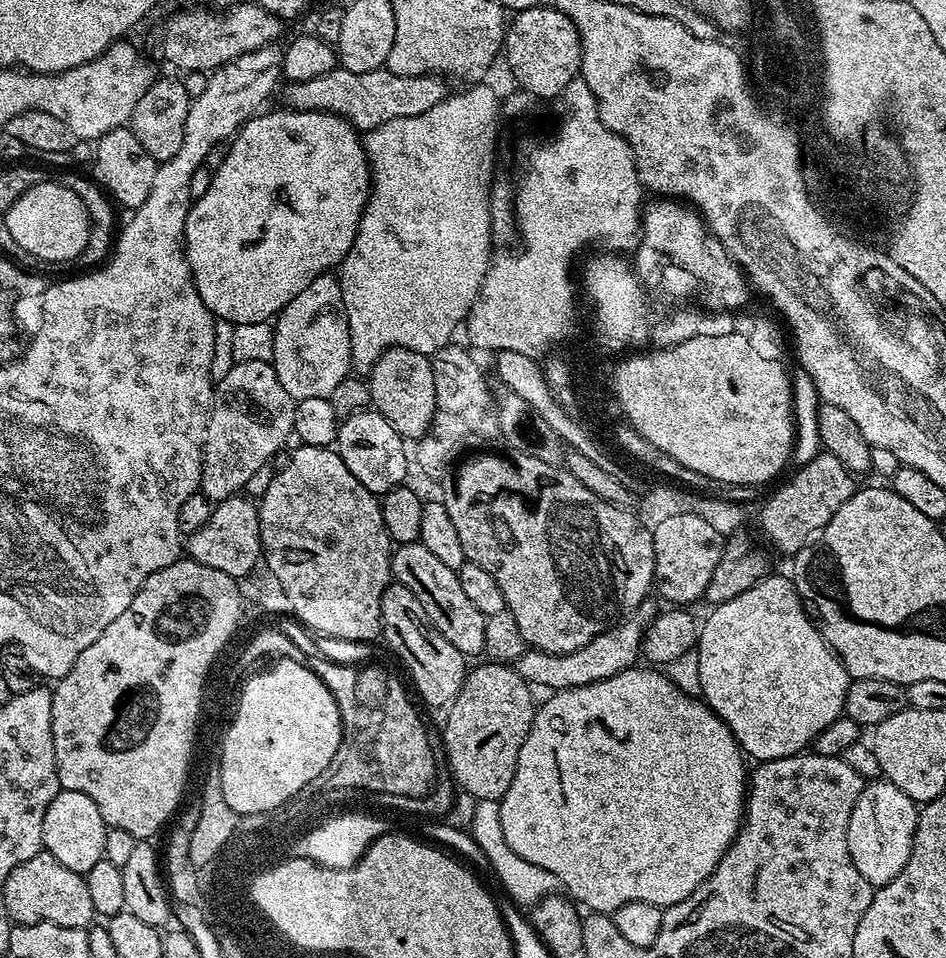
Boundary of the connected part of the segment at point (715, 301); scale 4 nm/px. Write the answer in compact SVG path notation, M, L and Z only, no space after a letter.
M656 198L653 201L643 207L641 237L652 248L666 252L678 266L700 276L698 298L707 311L736 312L743 309L752 295L751 283L720 240L709 231L701 214L691 205L671 198Z

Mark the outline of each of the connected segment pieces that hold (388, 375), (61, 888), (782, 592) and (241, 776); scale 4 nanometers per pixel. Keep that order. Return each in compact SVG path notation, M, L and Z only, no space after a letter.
M388 348L366 373L366 383L372 399L371 407L398 430L406 442L418 442L432 425L434 402L434 370L431 359L409 348Z
M43 850L34 854L34 858L22 862L22 866L14 866L14 870L10 870L10 878L6 878L2 896L3 911L13 925L37 924L49 920L58 926L88 928L96 916L94 902L90 899L83 875L62 866L54 854Z
M769 574L754 586L750 586L750 590L738 594L738 598L730 598L730 602L722 602L715 605L711 611L712 613L705 620L702 620L702 623L699 625L698 639L694 649L698 658L699 695L702 697L704 703L712 709L712 712L718 714L726 722L726 726L732 731L734 738L739 742L740 750L744 753L745 757L752 759L753 756L753 761L763 762L801 755L807 749L804 747L807 744L808 747L815 745L818 734L822 734L822 730L826 730L826 726L830 726L830 722L834 722L843 713L850 677L848 671L844 669L844 663L828 647L828 643L820 637L820 631L816 629L811 616L805 612L804 601L801 600L795 584L792 583L787 575L775 576L775 574Z
M281 659L276 665L269 672L249 675L243 681L230 723L224 730L220 754L222 794L226 794L226 802L240 816L283 809L293 796L301 795L307 784L321 776L340 745L340 711L328 687L303 663Z

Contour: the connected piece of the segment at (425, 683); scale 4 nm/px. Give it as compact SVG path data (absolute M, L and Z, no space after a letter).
M389 583L382 594L380 607L380 630L382 640L396 651L396 656L408 667L412 675L411 687L420 691L420 696L428 704L447 706L458 694L466 675L466 658L426 618L426 610L418 603L418 598L406 590L404 584Z

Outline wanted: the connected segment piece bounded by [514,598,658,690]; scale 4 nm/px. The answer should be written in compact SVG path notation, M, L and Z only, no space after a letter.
M649 598L640 603L637 618L628 618L619 624L612 625L602 634L595 636L586 646L574 650L570 654L550 654L549 652L538 652L526 650L514 665L516 673L530 682L542 682L542 686L550 686L553 690L561 688L577 688L594 682L602 682L606 678L614 678L614 674L622 674L622 670L633 667L641 659L644 647L645 622L651 622L658 611L655 599Z

